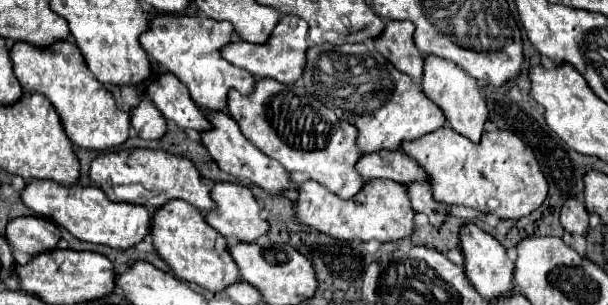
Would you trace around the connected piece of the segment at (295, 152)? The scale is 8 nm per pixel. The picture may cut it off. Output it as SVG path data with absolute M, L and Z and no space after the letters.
M263 78L251 96L229 92L229 114L237 120L243 136L263 154L277 160L287 172L305 172L343 200L353 198L365 184L355 170L363 152L357 146L357 128L343 122L323 102L313 98L301 84L279 84Z

